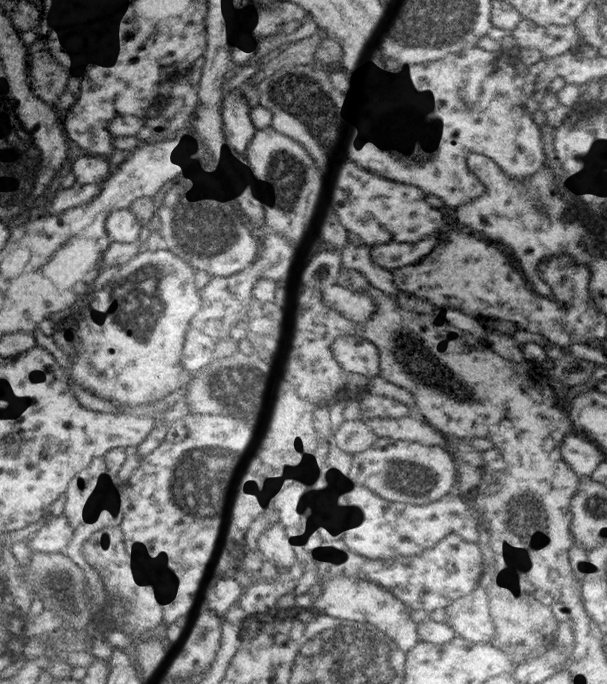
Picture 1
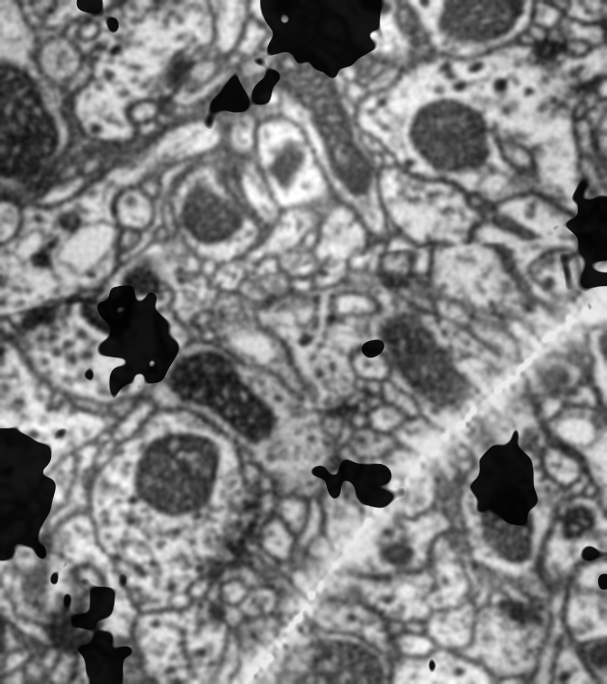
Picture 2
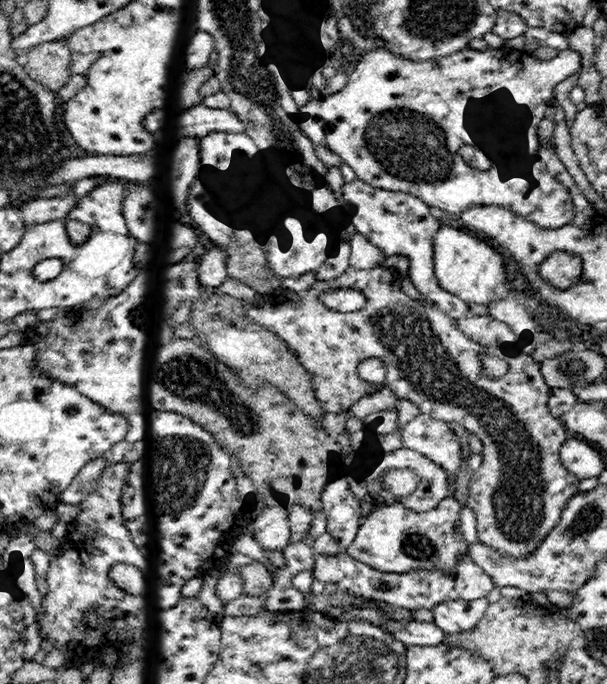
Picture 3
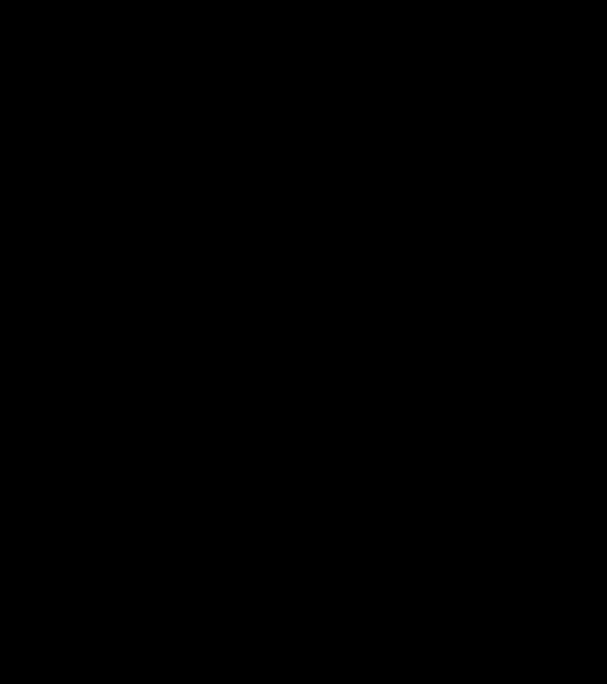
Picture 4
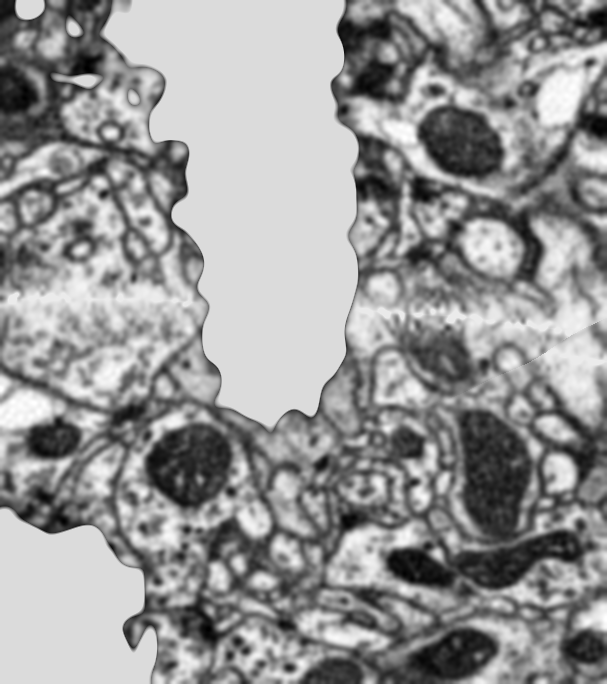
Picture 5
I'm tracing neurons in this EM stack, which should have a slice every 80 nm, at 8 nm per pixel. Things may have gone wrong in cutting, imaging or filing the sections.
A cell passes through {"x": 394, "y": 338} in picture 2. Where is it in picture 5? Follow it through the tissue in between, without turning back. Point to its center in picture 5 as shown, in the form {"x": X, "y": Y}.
{"x": 496, "y": 479}

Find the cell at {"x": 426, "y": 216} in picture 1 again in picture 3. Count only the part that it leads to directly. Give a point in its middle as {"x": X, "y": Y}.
{"x": 399, "y": 223}

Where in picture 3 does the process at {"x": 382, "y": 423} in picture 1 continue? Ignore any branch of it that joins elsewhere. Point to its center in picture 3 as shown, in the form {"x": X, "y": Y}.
{"x": 436, "y": 441}

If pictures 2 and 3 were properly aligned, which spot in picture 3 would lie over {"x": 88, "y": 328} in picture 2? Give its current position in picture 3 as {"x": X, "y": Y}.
{"x": 129, "y": 331}

